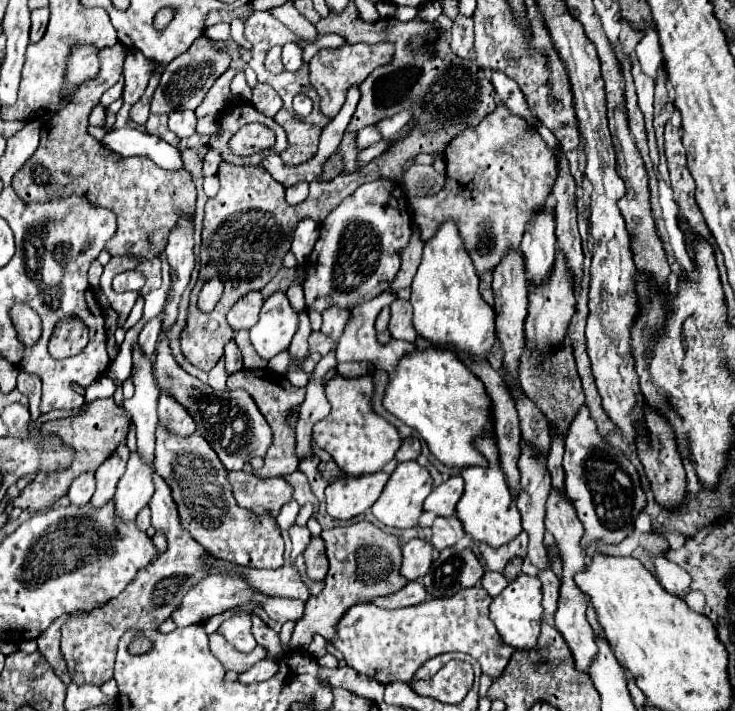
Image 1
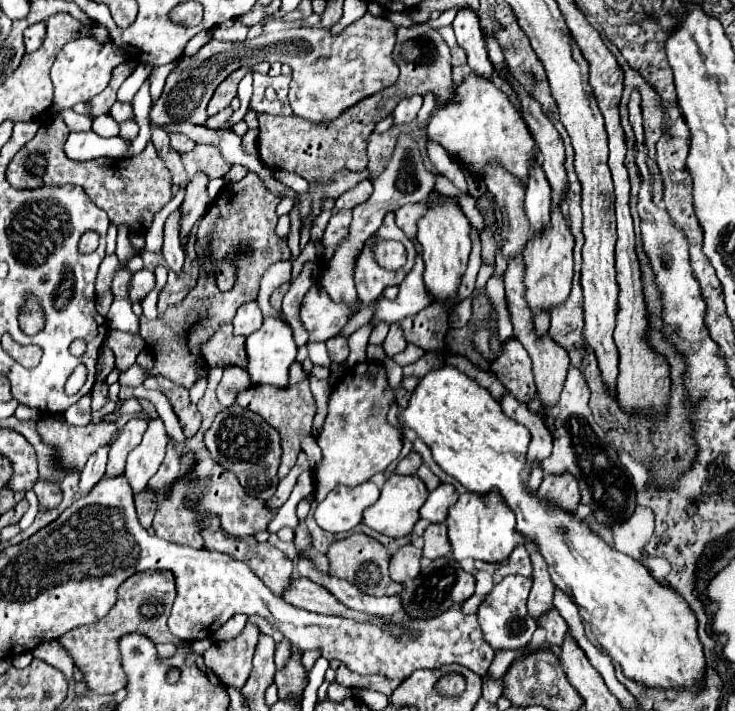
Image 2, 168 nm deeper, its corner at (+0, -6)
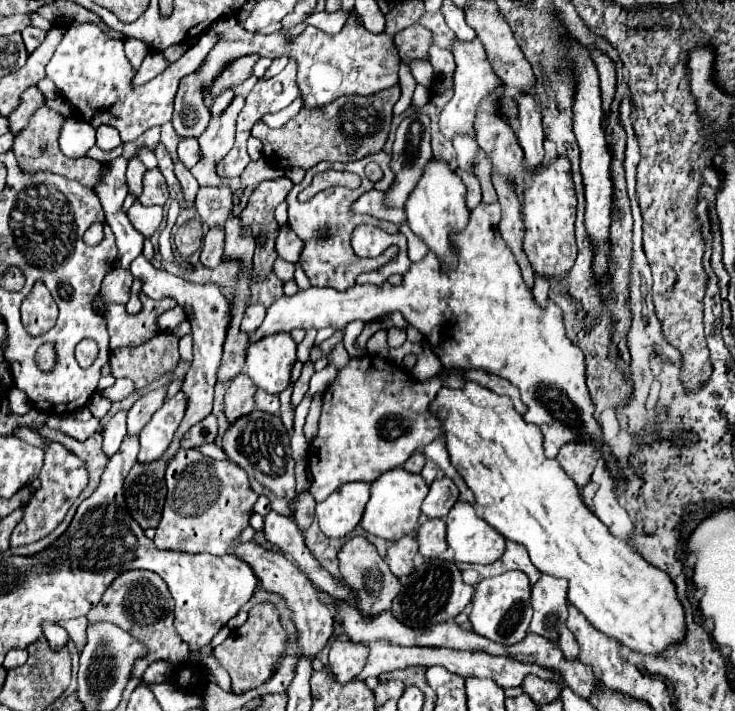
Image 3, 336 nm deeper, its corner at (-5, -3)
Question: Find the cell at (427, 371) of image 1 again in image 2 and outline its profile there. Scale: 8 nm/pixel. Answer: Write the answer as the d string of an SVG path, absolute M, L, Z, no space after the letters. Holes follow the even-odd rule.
M445 364L427 372L419 380L417 388L411 392L407 406L399 412L399 422L415 430L417 438L429 446L441 470L459 480L467 490L485 494L491 488L497 488L501 492L507 506L517 516L517 530L523 536L531 538L539 546L539 552L545 556L553 584L571 596L571 600L579 606L583 622L589 622L591 632L595 634L601 648L623 668L623 674L629 680L657 690L689 690L695 694L703 690L707 660L703 654L703 644L697 636L697 618L689 610L689 604L685 604L685 600L673 588L659 584L643 564L621 554L615 548L609 548L577 516L559 508L545 506L545 502L537 496L537 488L543 480L543 470L525 462L529 430L511 418L505 418L501 406L493 400L489 390L473 382L473 378L455 366Z

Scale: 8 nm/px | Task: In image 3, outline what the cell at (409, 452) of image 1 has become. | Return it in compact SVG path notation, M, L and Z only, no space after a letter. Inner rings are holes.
M414 453L414 455L404 463L404 469L410 471L410 473L420 473L422 467L424 467L424 463L426 463L424 455L422 455L422 453Z

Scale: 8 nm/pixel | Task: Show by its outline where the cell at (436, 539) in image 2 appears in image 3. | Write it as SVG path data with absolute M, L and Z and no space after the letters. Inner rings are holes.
M428 519L416 531L416 541L420 545L420 555L424 559L434 559L446 551L446 525L442 519Z

